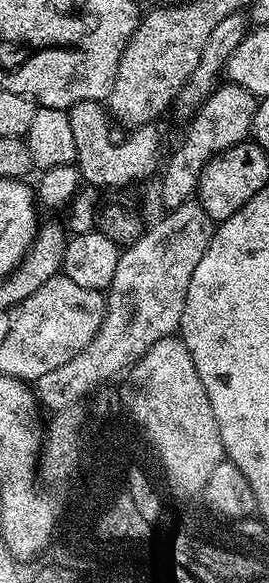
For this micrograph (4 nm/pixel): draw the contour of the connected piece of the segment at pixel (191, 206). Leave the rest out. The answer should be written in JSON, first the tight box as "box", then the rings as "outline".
{"box":[63,201,211,371],"outline":[[[198,201],[182,202],[177,209],[164,215],[152,230],[151,227],[144,229],[137,241],[120,253],[117,272],[113,272],[111,286],[105,291],[101,328],[95,333],[94,340],[76,356],[78,361],[63,368],[81,368],[83,371],[83,366],[133,365],[153,343],[178,331],[185,308],[185,296],[189,292],[189,280],[193,280],[193,268],[201,264],[201,256],[205,256],[211,235],[203,230],[203,218],[207,213],[200,208]]]}

